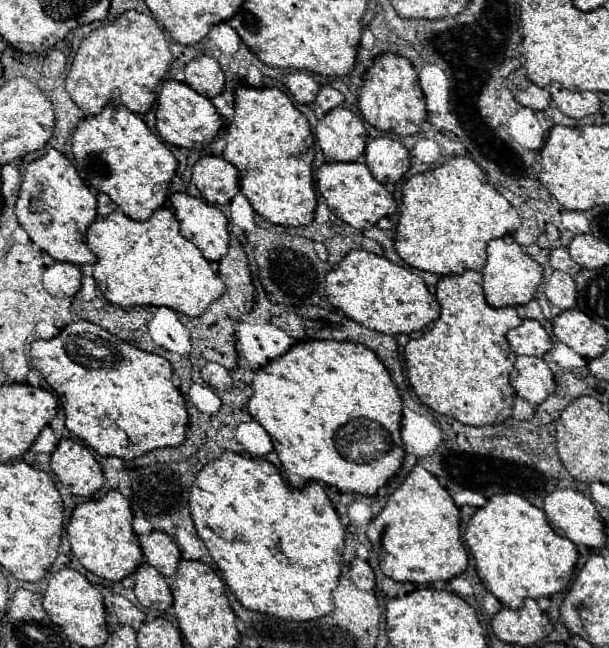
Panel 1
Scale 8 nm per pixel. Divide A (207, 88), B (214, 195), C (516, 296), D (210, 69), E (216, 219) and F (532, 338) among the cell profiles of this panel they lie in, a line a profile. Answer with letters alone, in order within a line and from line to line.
A D
B
C
E
F

